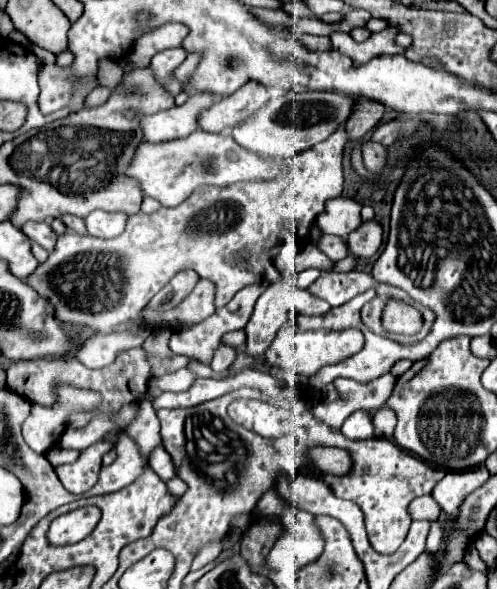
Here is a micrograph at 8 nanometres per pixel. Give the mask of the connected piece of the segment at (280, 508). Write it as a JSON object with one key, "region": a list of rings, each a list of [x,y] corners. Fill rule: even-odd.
{"region":[[[266,491],[266,493],[262,495],[262,499],[258,501],[258,505],[256,505],[256,511],[258,511],[258,513],[264,513],[264,511],[276,513],[276,515],[282,517],[282,525],[284,525],[284,533],[278,537],[278,541],[274,543],[272,551],[270,551],[268,557],[266,557],[268,569],[272,569],[272,571],[280,571],[280,569],[284,569],[284,567],[288,567],[288,569],[302,569],[302,567],[306,567],[308,563],[318,561],[318,557],[320,557],[322,551],[324,551],[324,539],[322,539],[320,529],[316,529],[314,515],[294,509],[294,507],[288,505],[276,491]]]}

